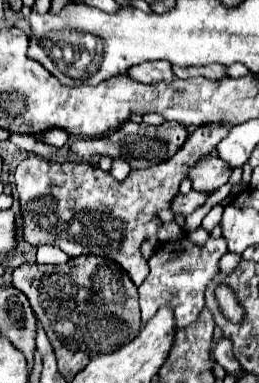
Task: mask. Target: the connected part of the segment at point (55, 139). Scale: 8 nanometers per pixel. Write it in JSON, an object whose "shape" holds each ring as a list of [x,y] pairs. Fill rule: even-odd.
{"shape":[[[49,129],[43,133],[43,137],[45,137],[45,143],[55,147],[63,147],[69,141],[69,135],[63,133],[63,129]]]}

